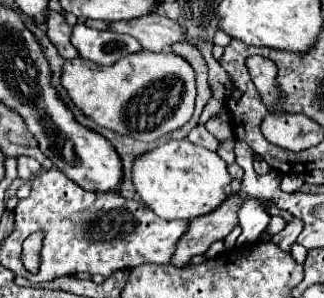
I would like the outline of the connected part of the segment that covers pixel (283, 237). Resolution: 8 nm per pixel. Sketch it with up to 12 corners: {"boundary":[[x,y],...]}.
{"boundary":[[294,218],[272,242],[290,254],[290,246],[302,232],[300,218]]}

